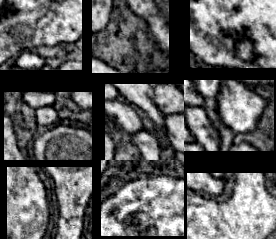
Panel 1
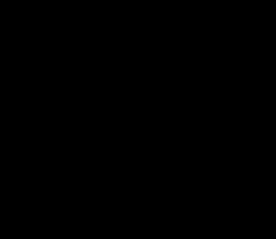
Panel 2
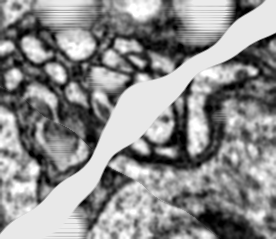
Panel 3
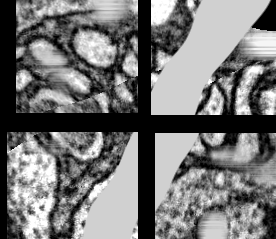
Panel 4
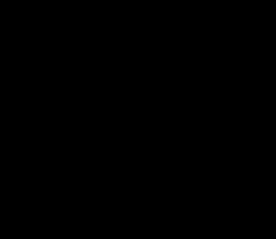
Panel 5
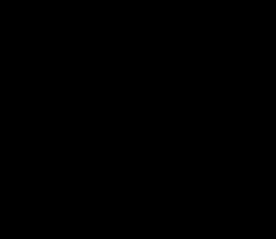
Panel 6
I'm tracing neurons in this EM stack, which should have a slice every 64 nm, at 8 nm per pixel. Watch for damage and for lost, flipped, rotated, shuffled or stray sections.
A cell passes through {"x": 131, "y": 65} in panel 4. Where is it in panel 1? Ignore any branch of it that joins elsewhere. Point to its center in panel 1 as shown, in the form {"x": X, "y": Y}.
{"x": 170, "y": 98}

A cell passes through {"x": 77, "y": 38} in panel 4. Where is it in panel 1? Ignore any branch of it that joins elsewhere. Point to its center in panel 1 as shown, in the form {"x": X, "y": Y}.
{"x": 139, "y": 92}

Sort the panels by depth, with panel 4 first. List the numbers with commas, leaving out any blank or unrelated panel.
4, 3, 1

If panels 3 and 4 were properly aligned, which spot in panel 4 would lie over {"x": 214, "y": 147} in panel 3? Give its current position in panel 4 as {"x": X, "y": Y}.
{"x": 272, "y": 156}

